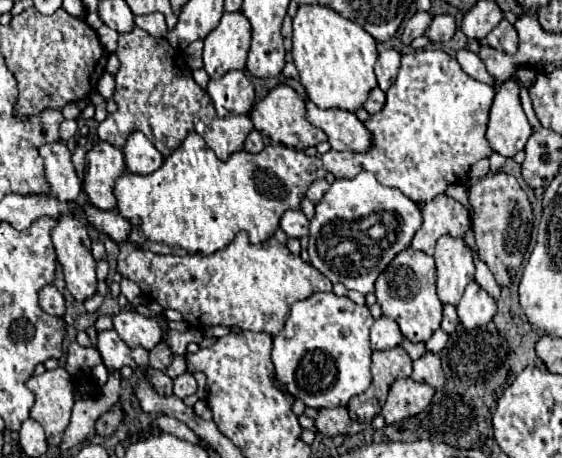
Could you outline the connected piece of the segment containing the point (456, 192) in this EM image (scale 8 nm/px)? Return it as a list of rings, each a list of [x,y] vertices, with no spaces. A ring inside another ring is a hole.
[[[462,184],[449,185],[445,194],[458,200],[466,209],[471,210],[468,193]]]

